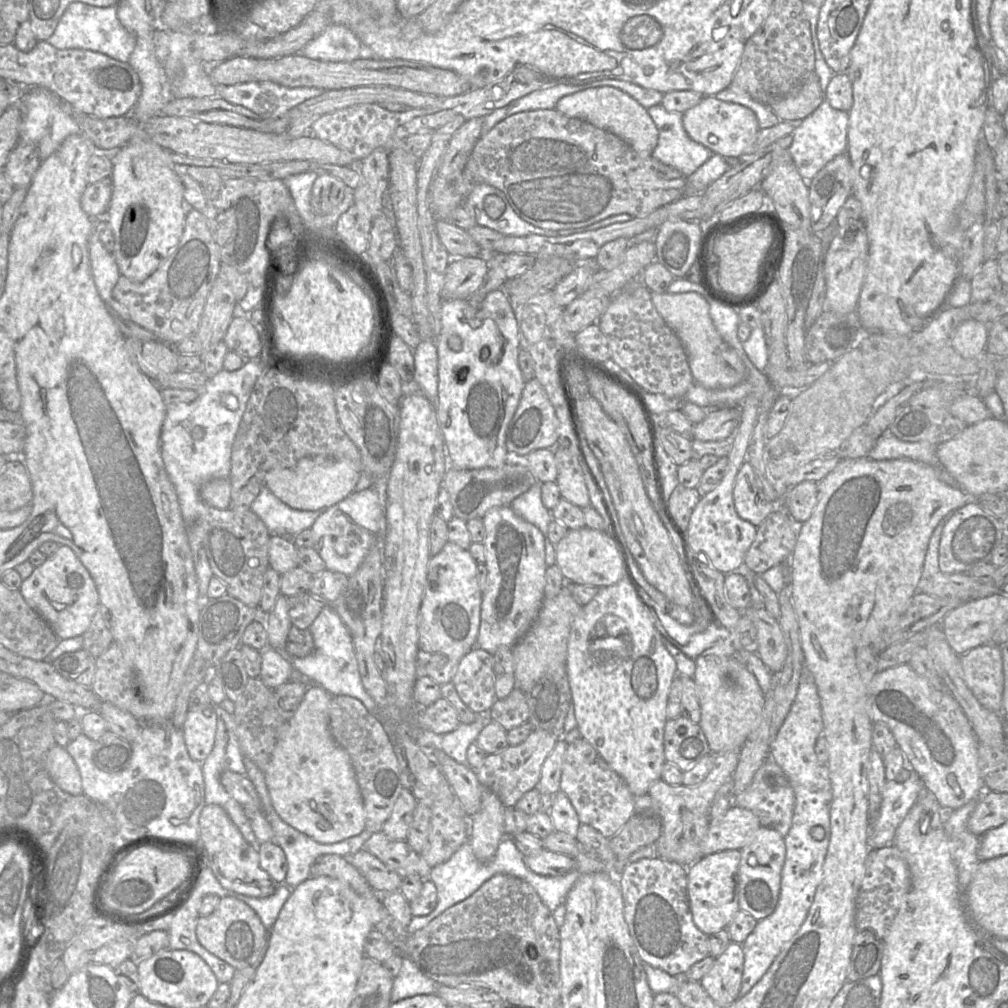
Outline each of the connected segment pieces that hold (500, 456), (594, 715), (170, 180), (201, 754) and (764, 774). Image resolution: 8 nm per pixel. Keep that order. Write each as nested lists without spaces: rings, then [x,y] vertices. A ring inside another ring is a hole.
[[[502,288],[494,290],[488,293],[477,307],[471,306],[468,299],[444,300],[441,305],[441,331],[435,339],[435,345],[438,353],[437,420],[454,468],[464,470],[497,468],[509,462],[511,457],[506,448],[506,431],[520,402],[525,382],[518,364],[520,351],[518,325],[508,295]]]
[[[624,575],[617,583],[600,587],[592,600],[581,607],[572,621],[567,644],[566,674],[577,729],[625,781],[634,796],[647,794],[651,783],[661,779],[666,763],[666,706],[671,684],[678,675],[676,663],[663,645],[651,611],[640,602],[633,585]]]
[[[131,139],[112,158],[113,191],[108,208],[109,223],[114,235],[114,257],[122,276],[133,282],[145,281],[179,243],[185,228],[186,215],[192,207],[186,202],[180,176],[165,163],[165,149],[150,140]]]
[[[212,703],[187,712],[181,729],[186,749],[193,760],[202,763],[211,753],[216,725],[215,705]]]
[[[768,758],[756,771],[746,790],[735,796],[733,805],[750,810],[758,818],[761,826],[774,829],[785,838],[792,826],[795,795],[784,771]]]

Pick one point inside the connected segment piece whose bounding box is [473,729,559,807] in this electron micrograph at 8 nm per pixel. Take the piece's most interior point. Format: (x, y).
(514, 771)

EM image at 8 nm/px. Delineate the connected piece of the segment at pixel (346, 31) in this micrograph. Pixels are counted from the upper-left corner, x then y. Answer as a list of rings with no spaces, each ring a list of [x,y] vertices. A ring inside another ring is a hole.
[[[338,24],[329,25],[296,54],[328,62],[350,62],[369,57],[356,35],[346,26]]]

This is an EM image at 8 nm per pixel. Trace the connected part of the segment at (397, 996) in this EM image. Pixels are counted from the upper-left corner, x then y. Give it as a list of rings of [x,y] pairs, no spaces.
[[[403,958],[400,971],[393,978],[391,1003],[420,994],[435,994],[438,984],[425,976],[408,958]]]

